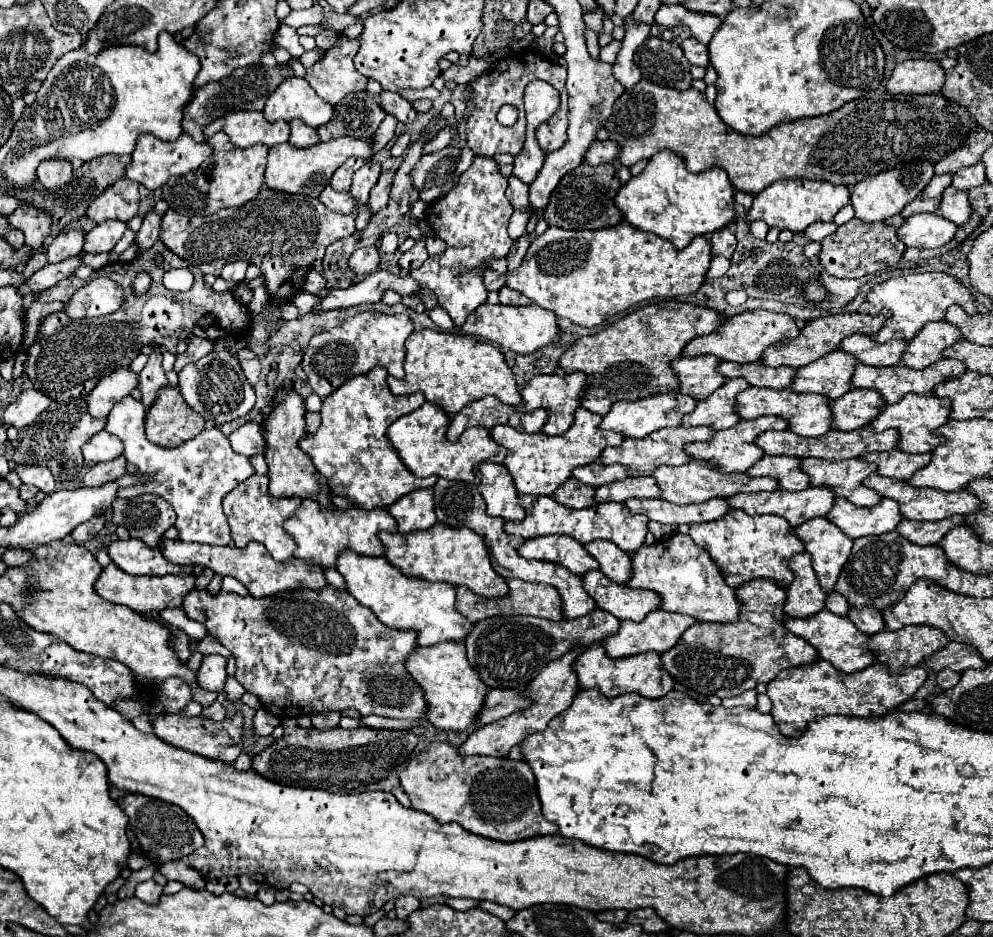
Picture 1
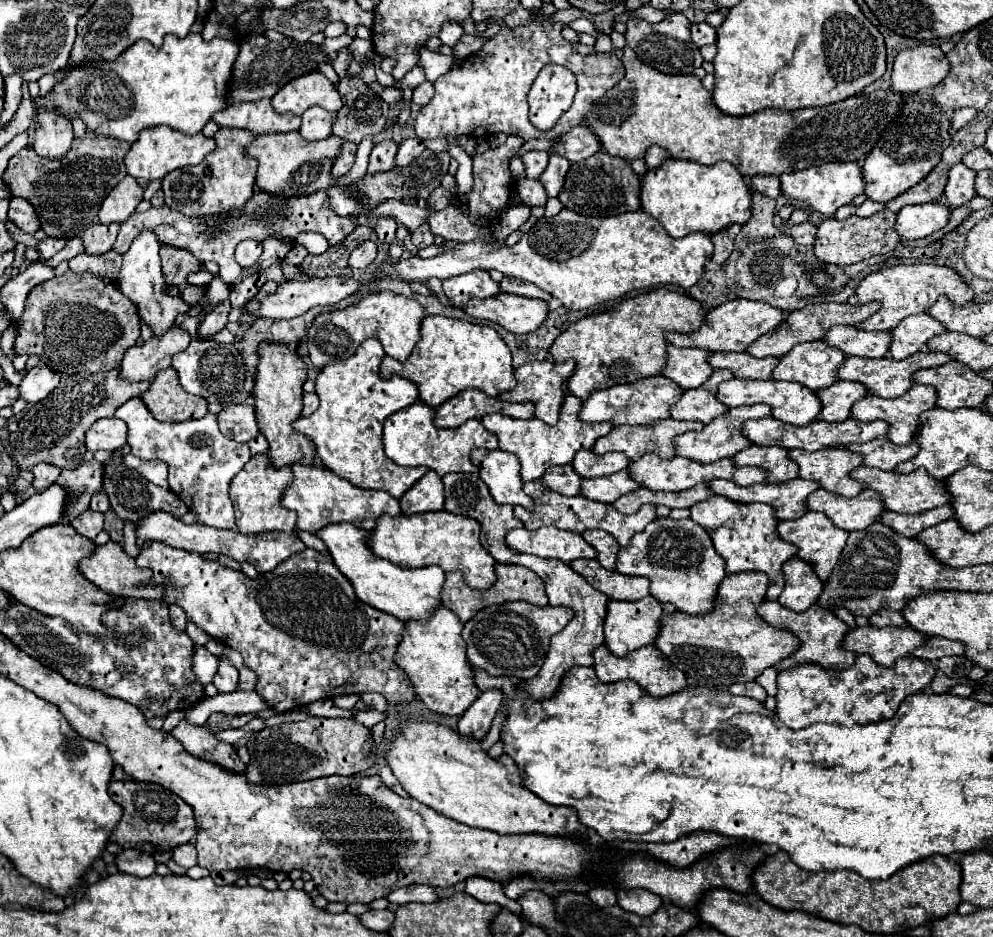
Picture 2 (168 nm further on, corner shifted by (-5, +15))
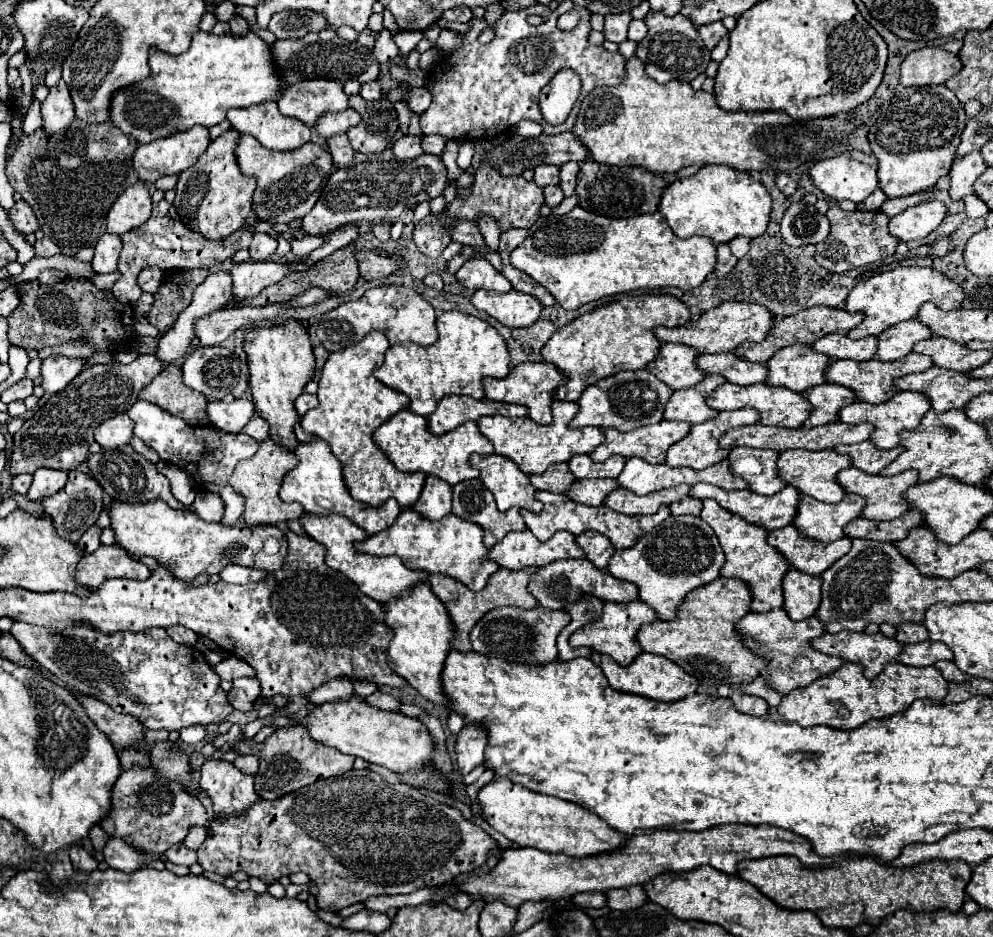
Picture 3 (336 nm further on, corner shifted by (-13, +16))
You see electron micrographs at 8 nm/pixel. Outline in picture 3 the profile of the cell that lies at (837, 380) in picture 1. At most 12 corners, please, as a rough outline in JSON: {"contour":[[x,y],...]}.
{"contour":[[792,344],[768,362],[766,384],[804,392],[828,358]]}

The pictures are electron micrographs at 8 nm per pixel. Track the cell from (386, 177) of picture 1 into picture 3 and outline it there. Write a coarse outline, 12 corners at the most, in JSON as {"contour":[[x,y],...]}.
{"contour":[[422,136],[424,150],[442,156],[448,138]]}

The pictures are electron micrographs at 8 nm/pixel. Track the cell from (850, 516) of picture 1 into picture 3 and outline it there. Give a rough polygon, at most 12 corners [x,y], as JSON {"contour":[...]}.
{"contour":[[800,496],[792,524],[810,540],[834,542],[858,518],[864,500],[836,504]]}

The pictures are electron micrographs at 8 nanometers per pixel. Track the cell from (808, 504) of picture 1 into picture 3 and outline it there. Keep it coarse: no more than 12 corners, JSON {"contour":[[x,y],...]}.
{"contour":[[694,484],[690,496],[766,530],[788,526],[800,494],[774,496]]}

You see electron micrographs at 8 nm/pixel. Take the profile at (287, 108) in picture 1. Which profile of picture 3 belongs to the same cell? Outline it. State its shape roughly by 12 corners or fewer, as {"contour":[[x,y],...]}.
{"contour":[[334,80],[292,84],[278,100],[284,116],[312,128],[322,114],[346,110]]}

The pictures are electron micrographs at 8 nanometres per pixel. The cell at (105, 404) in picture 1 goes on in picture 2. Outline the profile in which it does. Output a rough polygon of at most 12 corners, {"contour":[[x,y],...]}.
{"contour":[[172,325],[162,337],[126,349],[124,381],[152,381],[184,351],[190,333]]}

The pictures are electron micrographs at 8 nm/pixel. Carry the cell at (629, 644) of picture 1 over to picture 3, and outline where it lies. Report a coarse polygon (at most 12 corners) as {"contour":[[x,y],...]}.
{"contour":[[644,602],[604,604],[600,618],[568,638],[574,648],[628,666],[636,632],[656,620]]}

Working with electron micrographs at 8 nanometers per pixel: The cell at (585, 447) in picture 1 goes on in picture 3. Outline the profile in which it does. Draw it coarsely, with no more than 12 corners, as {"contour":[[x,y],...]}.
{"contour":[[552,402],[552,424],[482,416],[494,452],[524,474],[590,454],[596,426],[568,428],[576,402]]}

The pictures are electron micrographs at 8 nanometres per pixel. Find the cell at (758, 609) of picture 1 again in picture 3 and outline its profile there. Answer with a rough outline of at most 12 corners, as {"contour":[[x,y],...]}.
{"contour":[[742,580],[690,592],[674,620],[644,624],[642,652],[706,686],[752,682],[764,662],[734,624]]}

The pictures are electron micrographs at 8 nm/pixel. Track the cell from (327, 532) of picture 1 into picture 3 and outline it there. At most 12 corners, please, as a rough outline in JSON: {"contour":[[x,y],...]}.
{"contour":[[322,438],[300,442],[284,502],[342,514],[368,534],[394,524],[396,500],[368,508],[348,496],[342,464]]}

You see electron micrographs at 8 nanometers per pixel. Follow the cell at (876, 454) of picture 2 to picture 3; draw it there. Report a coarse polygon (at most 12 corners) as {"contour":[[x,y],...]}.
{"contour":[[872,442],[834,446],[852,466],[878,474],[896,460],[900,448],[878,450]]}

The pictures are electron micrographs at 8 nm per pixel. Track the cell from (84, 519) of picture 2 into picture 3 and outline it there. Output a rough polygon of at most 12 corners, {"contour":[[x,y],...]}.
{"contour":[[92,526],[80,538],[84,554],[100,546],[100,528]]}

